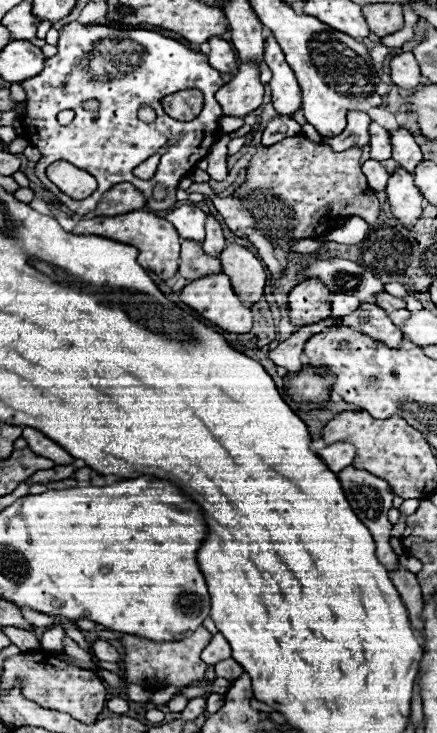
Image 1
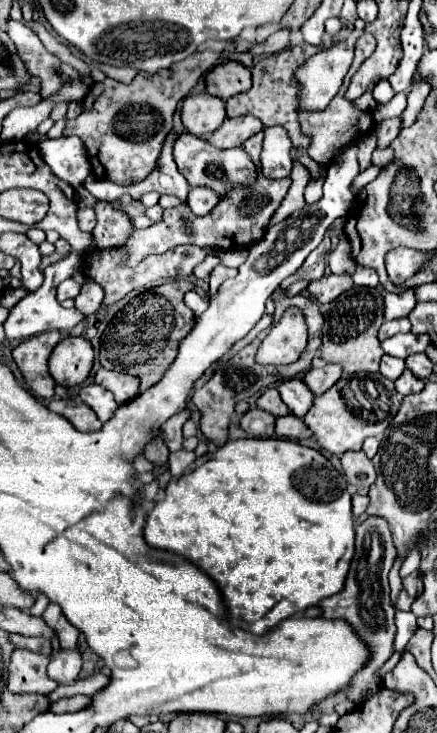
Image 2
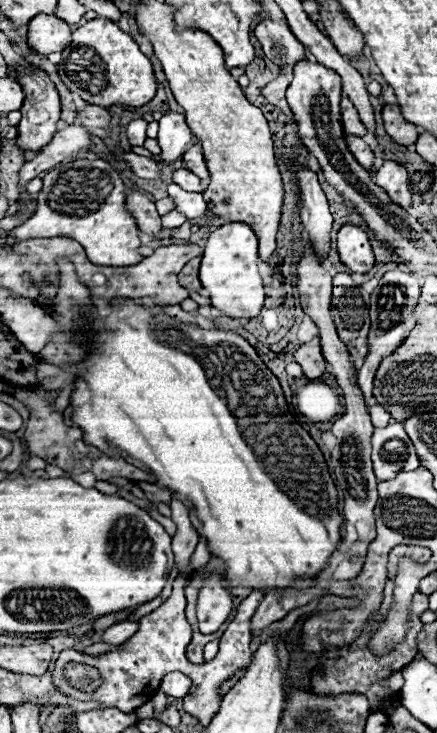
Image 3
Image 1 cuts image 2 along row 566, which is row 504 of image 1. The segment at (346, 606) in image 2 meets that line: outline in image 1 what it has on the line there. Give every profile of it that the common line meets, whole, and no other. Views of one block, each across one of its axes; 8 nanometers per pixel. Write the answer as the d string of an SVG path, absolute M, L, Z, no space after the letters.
M346 466L344 470L338 472L338 480L344 488L344 494L354 510L354 514L360 518L360 522L372 532L374 536L374 542L376 542L376 558L384 564L384 566L398 566L398 556L394 554L394 550L390 548L390 530L392 530L392 524L388 522L388 510L392 508L392 488L388 486L388 482L384 482L382 478L370 474L368 470L358 470L354 466Z

